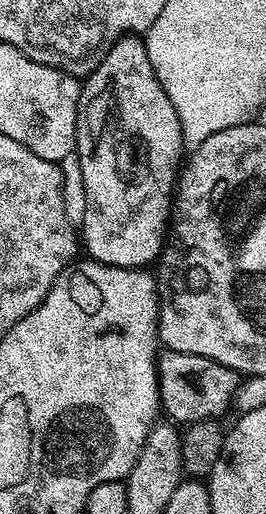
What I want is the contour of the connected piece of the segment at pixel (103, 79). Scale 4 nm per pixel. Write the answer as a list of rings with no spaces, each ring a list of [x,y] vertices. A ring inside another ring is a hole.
[[[125,36],[118,39],[117,42],[113,42],[104,59],[98,64],[98,68],[94,68],[91,74],[83,79],[80,88],[80,99],[78,100],[75,155],[80,162],[82,184],[86,188],[86,216],[82,227],[82,246],[83,249],[84,246],[88,249],[87,257],[93,262],[101,262],[107,266],[117,266],[118,268],[139,270],[151,267],[159,259],[160,251],[164,248],[164,240],[172,213],[172,199],[178,175],[182,169],[182,163],[186,158],[186,147],[182,136],[182,124],[178,120],[178,112],[174,112],[174,104],[170,104],[170,96],[166,96],[162,84],[158,84],[158,76],[150,64],[150,56],[139,37]]]

